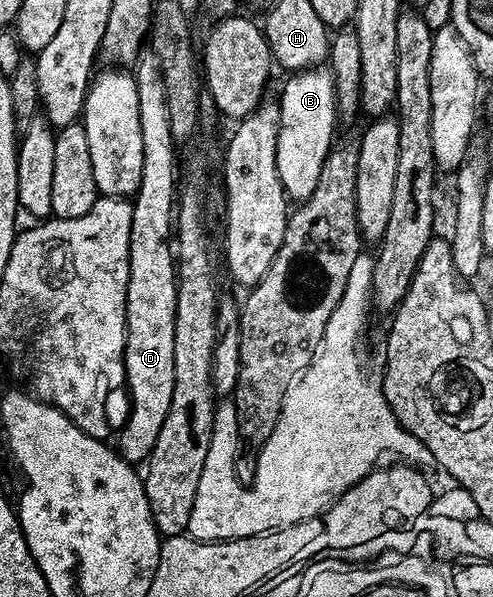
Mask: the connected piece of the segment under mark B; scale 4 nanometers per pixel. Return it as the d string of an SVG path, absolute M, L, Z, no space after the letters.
M316 67L309 70L300 70L299 72L292 74L290 77L292 78L283 85L283 94L281 94L280 97L277 97L277 104L279 106L279 130L277 131L277 175L281 181L281 187L284 192L287 193L288 198L290 198L292 202L302 203L309 199L309 195L313 195L313 187L317 187L317 178L321 176L321 167L325 163L327 152L330 151L333 144L333 138L331 138L331 136L335 133L335 121L337 122L336 101L333 76L328 68Z

